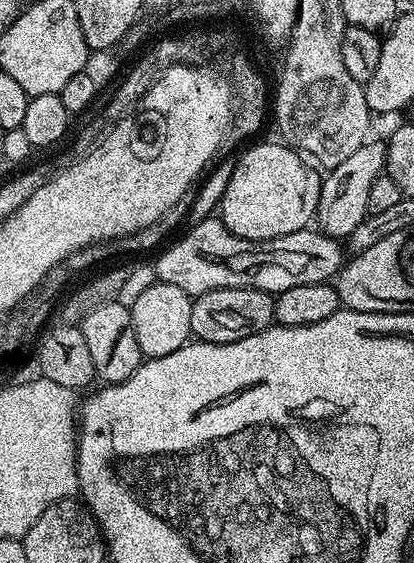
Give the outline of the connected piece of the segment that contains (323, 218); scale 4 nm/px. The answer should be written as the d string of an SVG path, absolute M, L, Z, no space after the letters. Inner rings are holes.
M369 139L362 147L358 147L358 151L354 151L354 155L349 155L344 162L338 163L338 167L327 170L326 176L320 182L315 220L318 225L320 221L319 228L329 237L347 239L354 227L358 227L358 223L362 223L362 219L369 216L370 187L373 186L374 179L378 179L385 172L387 158L387 144L383 140Z

